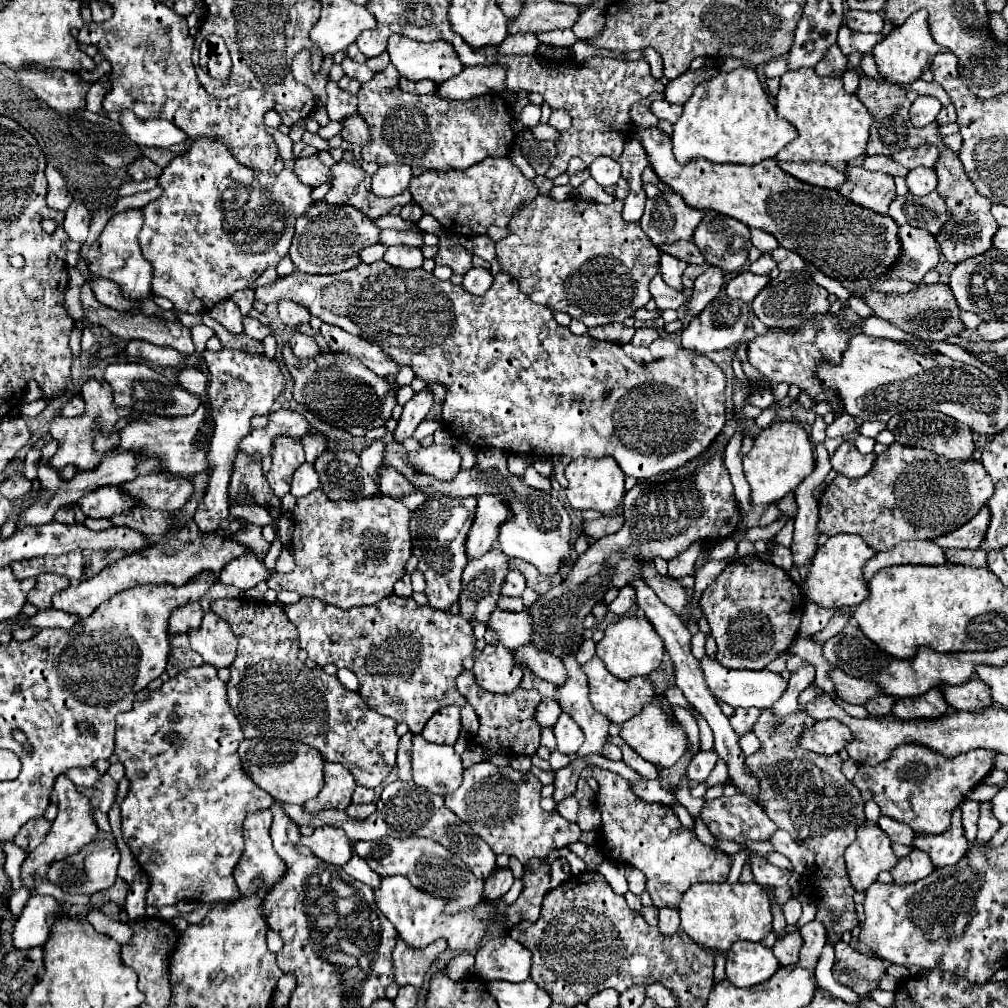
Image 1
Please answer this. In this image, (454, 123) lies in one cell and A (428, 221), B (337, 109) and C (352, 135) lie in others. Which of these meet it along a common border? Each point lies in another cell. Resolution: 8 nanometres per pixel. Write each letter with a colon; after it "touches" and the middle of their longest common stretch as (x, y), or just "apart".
A: apart
B: touches (357, 103)
C: touches (367, 128)

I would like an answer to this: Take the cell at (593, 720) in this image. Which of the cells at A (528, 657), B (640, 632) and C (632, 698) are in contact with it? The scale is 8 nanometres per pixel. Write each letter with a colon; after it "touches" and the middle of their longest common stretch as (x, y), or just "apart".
A: touches (566, 673)
B: apart
C: touches (589, 697)

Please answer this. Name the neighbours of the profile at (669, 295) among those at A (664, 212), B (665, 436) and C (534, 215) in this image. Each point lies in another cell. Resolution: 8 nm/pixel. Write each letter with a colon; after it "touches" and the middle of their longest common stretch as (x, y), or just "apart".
A: apart
B: apart
C: touches (648, 285)

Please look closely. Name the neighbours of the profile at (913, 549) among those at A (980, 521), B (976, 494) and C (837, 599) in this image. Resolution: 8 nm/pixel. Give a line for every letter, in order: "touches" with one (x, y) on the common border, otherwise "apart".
A: touches (937, 544)
B: touches (903, 542)
C: touches (863, 566)

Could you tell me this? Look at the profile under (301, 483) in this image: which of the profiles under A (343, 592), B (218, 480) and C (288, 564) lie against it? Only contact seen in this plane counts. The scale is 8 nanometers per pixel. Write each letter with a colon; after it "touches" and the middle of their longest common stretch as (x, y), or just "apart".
A: touches (308, 493)
B: apart
C: apart

